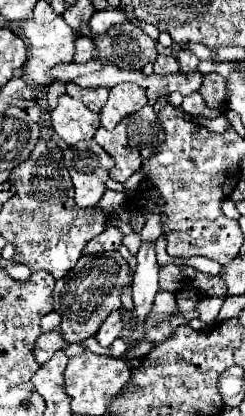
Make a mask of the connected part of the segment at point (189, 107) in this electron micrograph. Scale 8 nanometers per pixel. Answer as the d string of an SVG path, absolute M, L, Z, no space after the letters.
M197 92L197 94L189 94L189 96L185 96L183 98L183 110L187 112L187 114L201 114L201 116L209 116L211 112L215 112L213 108L209 108L207 104L205 104L205 100L203 100L203 96Z

